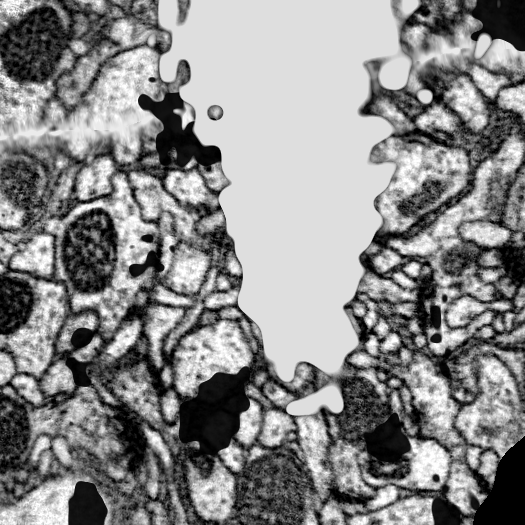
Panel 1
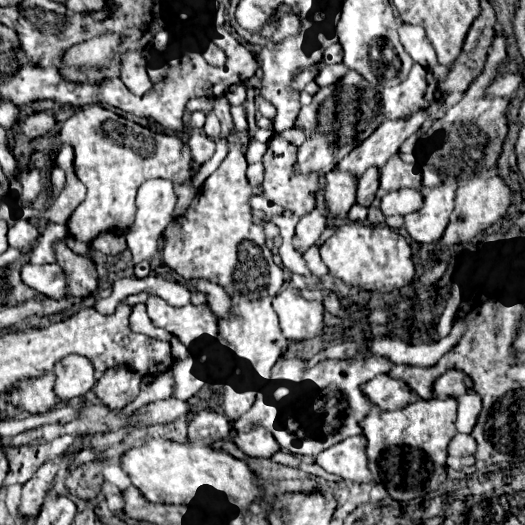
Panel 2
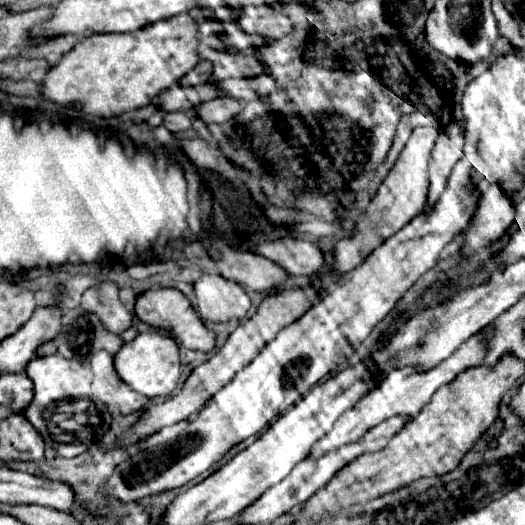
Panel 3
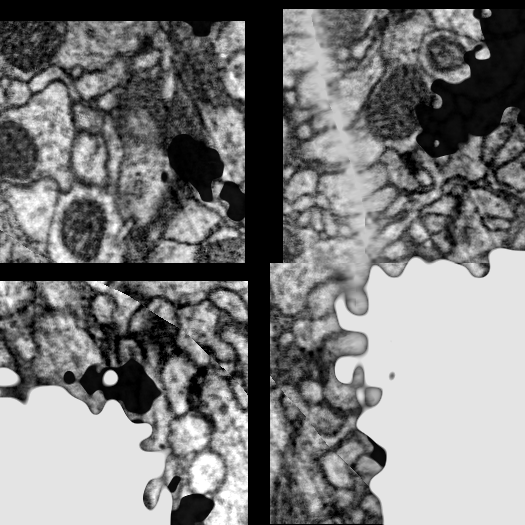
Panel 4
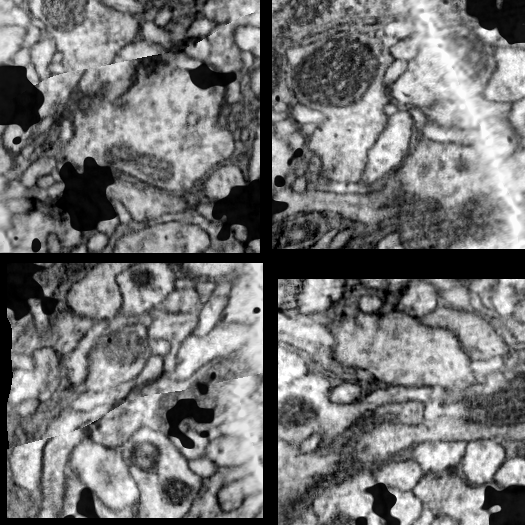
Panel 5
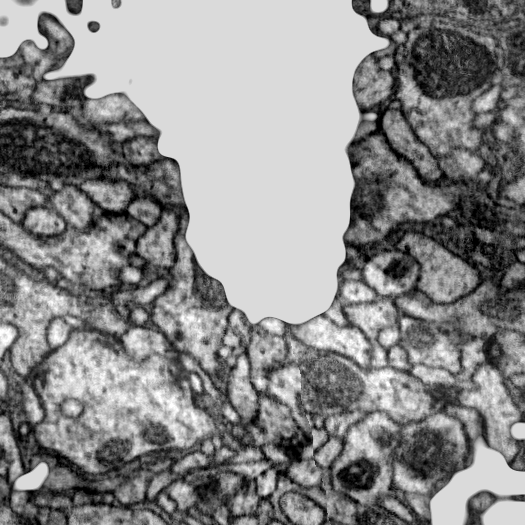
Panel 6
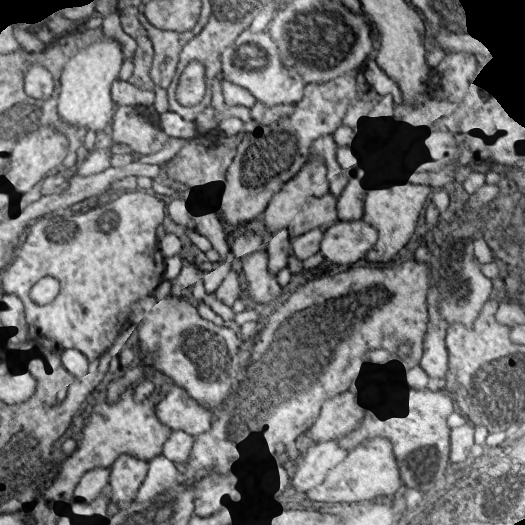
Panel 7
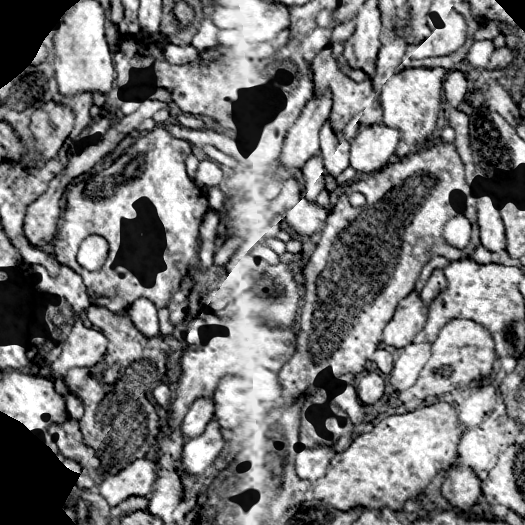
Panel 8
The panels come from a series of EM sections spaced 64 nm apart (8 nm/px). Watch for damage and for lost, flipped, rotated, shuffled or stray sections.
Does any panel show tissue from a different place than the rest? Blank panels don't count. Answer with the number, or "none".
3

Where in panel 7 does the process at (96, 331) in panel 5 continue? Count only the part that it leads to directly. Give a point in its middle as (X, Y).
(380, 82)

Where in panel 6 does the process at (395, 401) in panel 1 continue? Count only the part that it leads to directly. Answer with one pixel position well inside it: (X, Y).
(337, 425)

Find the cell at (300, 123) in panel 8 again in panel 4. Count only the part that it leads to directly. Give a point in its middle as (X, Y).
(356, 85)

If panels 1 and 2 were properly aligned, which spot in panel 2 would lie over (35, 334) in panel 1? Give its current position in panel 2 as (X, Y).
(419, 430)

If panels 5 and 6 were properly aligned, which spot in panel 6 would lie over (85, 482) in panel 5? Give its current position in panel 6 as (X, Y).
(447, 458)

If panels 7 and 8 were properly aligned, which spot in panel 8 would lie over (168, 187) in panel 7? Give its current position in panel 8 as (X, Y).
(186, 118)

